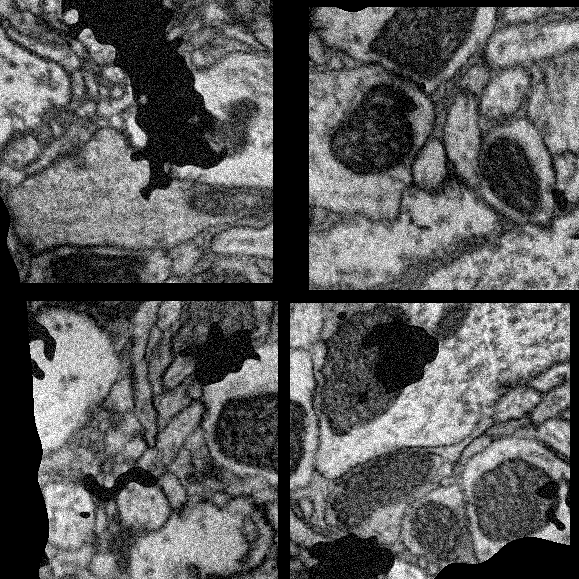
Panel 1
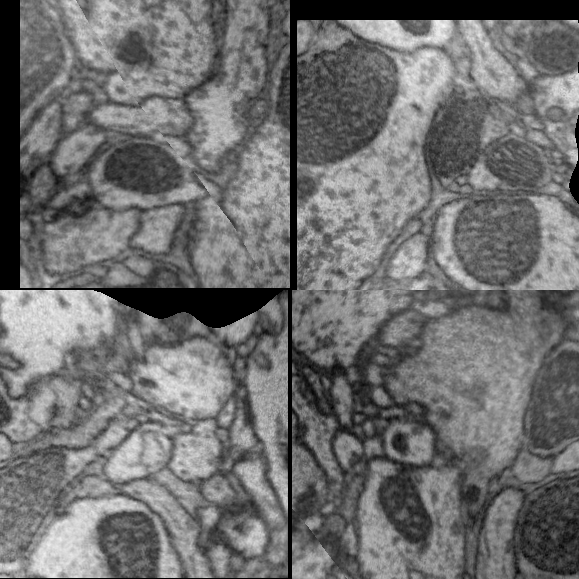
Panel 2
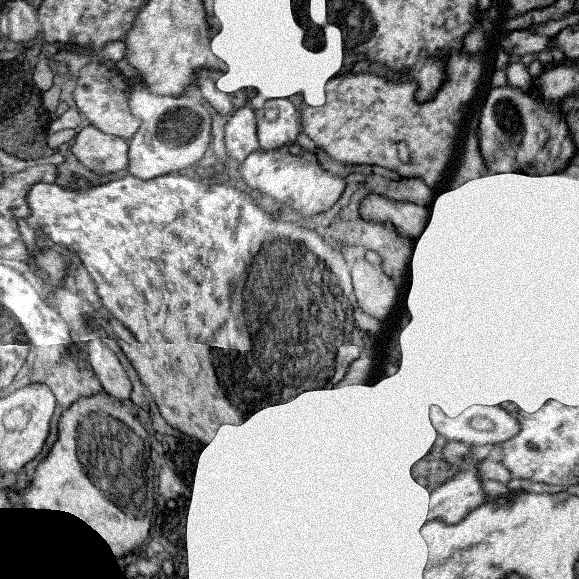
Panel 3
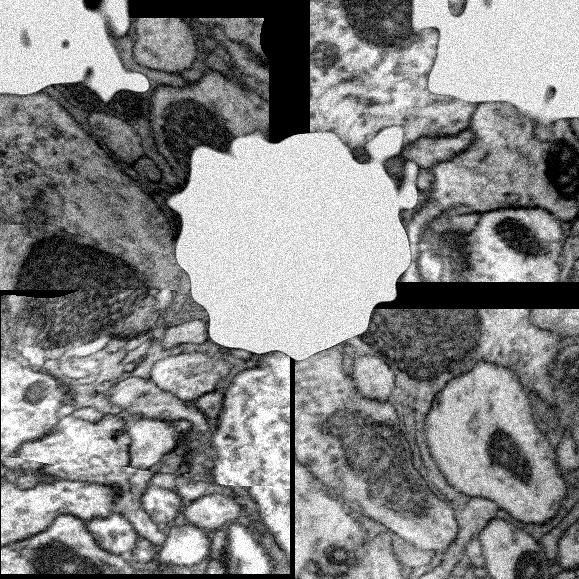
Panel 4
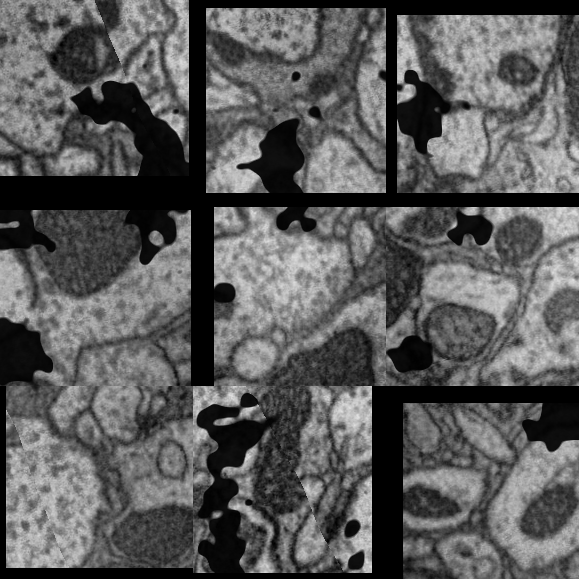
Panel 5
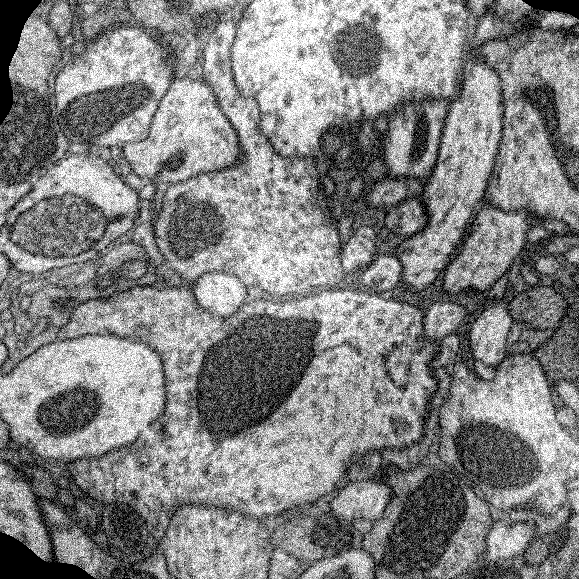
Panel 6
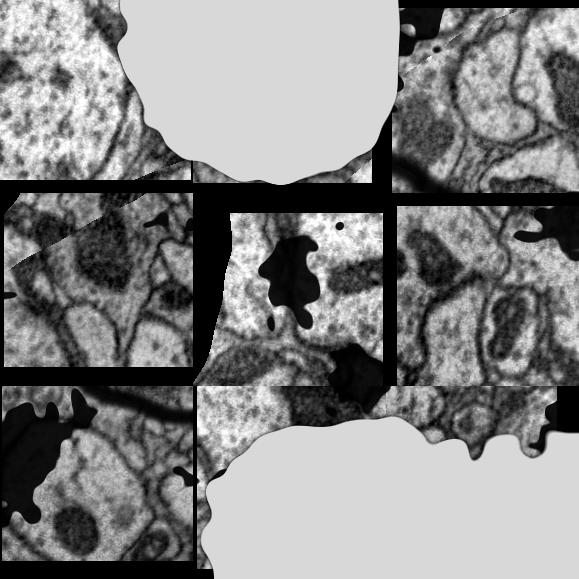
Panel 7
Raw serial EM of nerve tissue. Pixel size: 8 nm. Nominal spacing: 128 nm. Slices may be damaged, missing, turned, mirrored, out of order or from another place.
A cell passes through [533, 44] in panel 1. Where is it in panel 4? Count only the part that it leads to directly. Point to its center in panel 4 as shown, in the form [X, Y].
[116, 534]

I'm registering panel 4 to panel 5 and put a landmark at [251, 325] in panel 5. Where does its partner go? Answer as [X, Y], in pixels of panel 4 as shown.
[346, 392]

